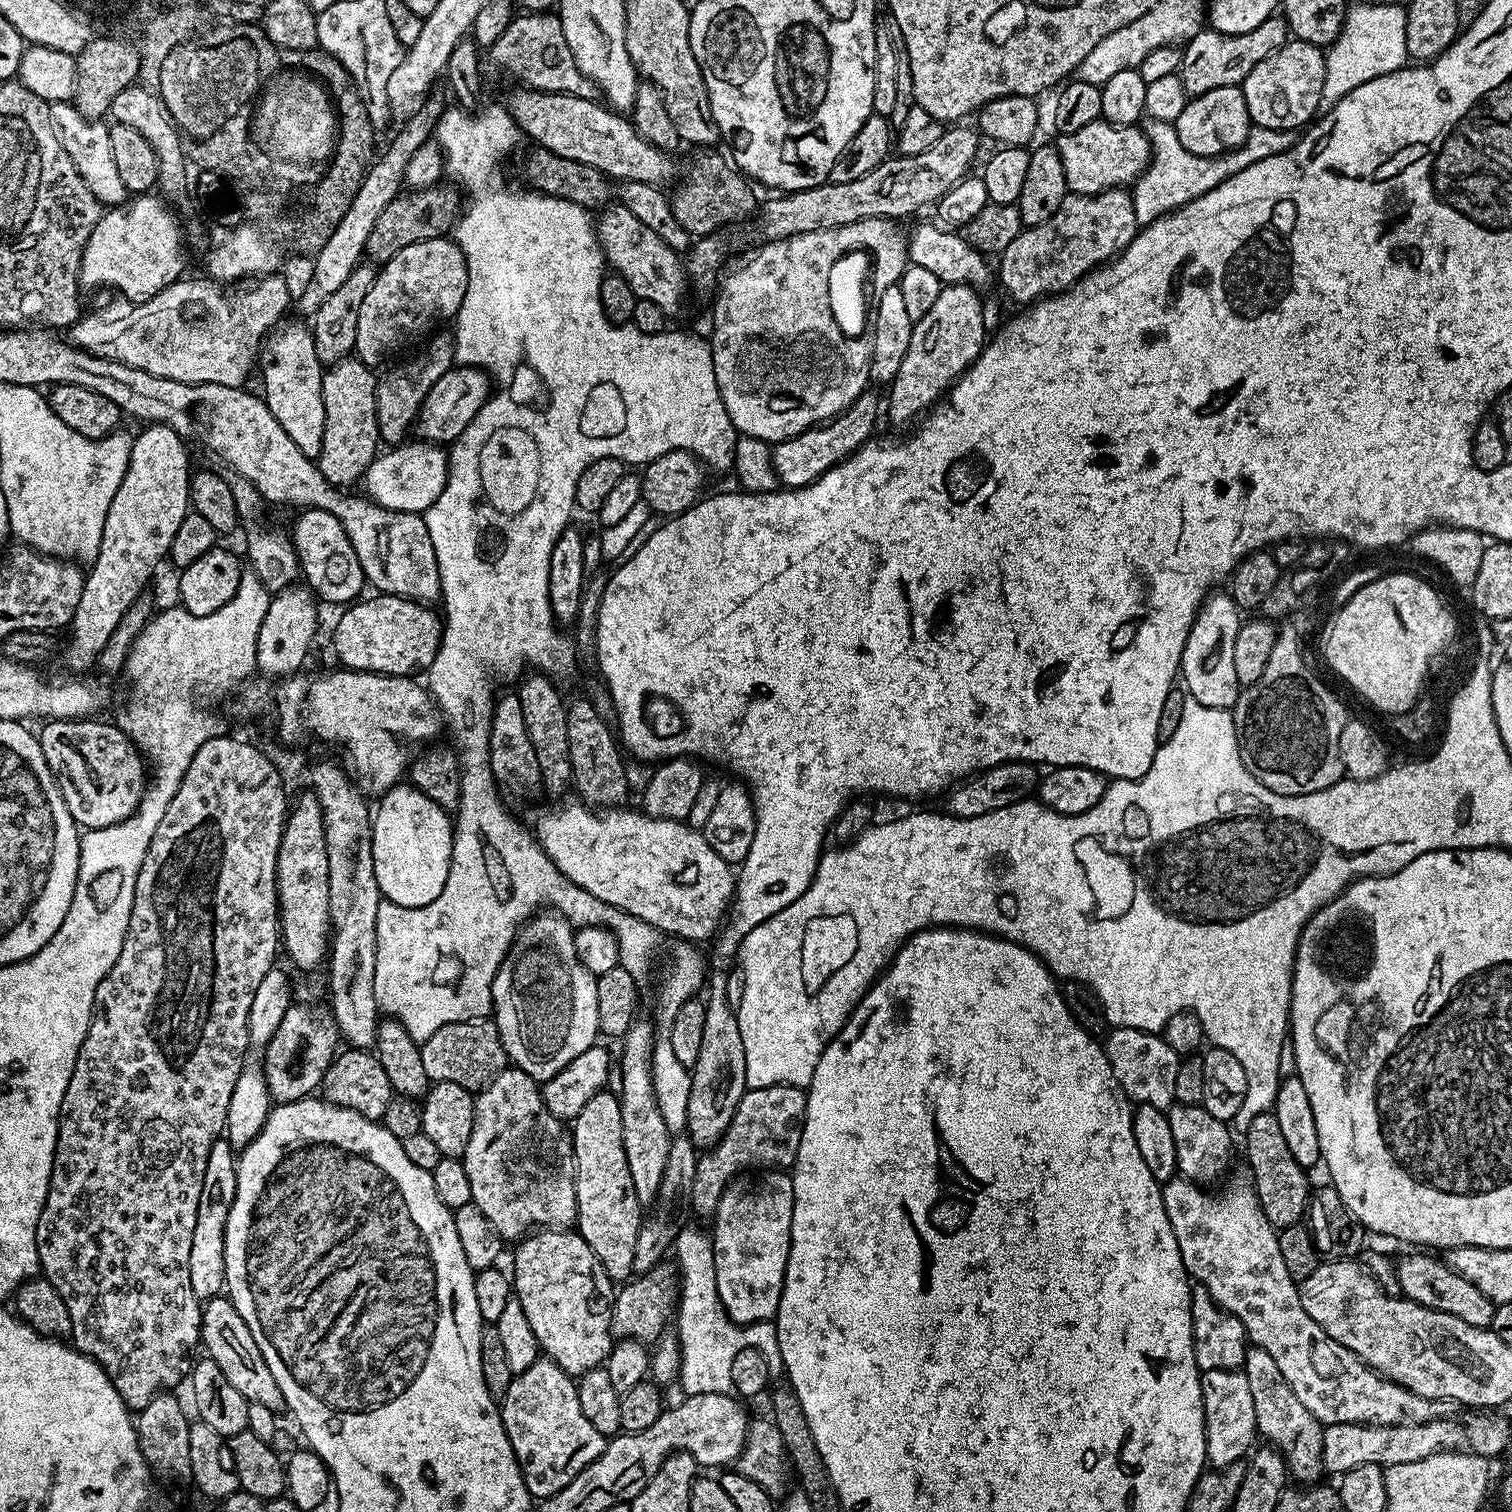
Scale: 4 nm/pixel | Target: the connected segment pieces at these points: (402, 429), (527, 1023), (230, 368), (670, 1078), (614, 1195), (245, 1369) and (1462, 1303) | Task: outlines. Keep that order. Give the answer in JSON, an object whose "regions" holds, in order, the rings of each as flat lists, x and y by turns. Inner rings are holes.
{"regions":[[[433,335,427,341,429,342,428,349,421,356,416,356,413,360,390,369,385,376,379,377,376,385,376,417,380,438,385,445,395,446,405,443,407,436,404,435,413,431,422,402,426,394,430,394,430,386,434,386,434,382,438,382,438,378,442,378,442,374,446,374,448,369,453,367,453,337,451,335,435,336]],[[544,910,533,915,517,932,508,947,508,956,500,963,492,983,492,1010,502,1046,509,1061,537,1082,554,1078,562,1066,574,1062,578,1054,597,1043,600,1032,596,977,576,957,573,931,573,926,555,910]],[[280,274,259,277,252,288,244,284,236,293,232,290,222,292,223,287,219,281,203,279,186,276,175,280,159,291,152,300,129,307,125,316,112,316,107,320,104,314,81,315,80,319,67,329,67,339,80,350,89,352,98,359,117,360,156,377,187,384,241,387,246,382,244,380,253,364,255,367,257,363,265,336,285,317,286,308,291,307,289,287]],[[680,946,672,965,668,968,668,977,660,984,660,1005,656,1008,654,1015,655,1025,662,1030,660,1035,655,1037,652,1045,652,1081,654,1082,654,1098,658,1098,658,1110,662,1114,662,1122,666,1122,666,1130,673,1134,683,1133,688,1118,688,1082,690,1079,689,1069,684,1068,682,1063,674,1058,673,1047,670,1046,670,1038,667,1033,671,1030,675,1015,679,1008,692,997,697,995,706,984,706,960,695,952,695,947]],[[605,1090,596,1092,586,1106,571,1121,570,1131,572,1145,574,1146,574,1158,576,1159,576,1211,575,1227,578,1234,594,1250,598,1262,606,1270,606,1274,613,1282,624,1282,633,1275,634,1248,638,1240,642,1223,642,1206,636,1197,634,1182,630,1178,630,1166,626,1166,626,1150,622,1146,622,1110,620,1109,620,1097,617,1093]],[[218,1295,203,1305,200,1339,202,1348,208,1351,205,1352,207,1359,212,1360,218,1366,218,1370,222,1370,222,1374,226,1374,226,1379,237,1388,238,1394,245,1396,249,1404,267,1406,271,1412,277,1414,285,1411,282,1390,278,1388,274,1374,270,1374,270,1366,266,1366,262,1350,258,1350,254,1334,250,1334,250,1326,242,1322,242,1314,238,1314,227,1295]],[[1412,1250,1409,1256,1395,1261,1396,1277,1400,1283,1400,1292,1407,1299,1418,1302,1427,1308,1440,1310,1446,1314,1454,1314,1454,1318,1462,1318,1462,1322,1470,1322,1470,1326,1491,1328,1492,1319,1496,1313,1496,1305,1474,1282,1466,1282,1462,1274,1448,1267,1443,1259,1435,1260,1432,1256,1423,1256,1423,1251]]]}

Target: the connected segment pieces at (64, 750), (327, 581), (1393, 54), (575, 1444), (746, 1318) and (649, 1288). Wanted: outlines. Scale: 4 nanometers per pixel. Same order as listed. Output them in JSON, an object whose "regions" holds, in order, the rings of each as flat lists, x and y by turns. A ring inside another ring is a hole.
{"regions":[[[100,718,50,720,43,726,45,728,38,732,38,739,42,746,44,762,50,766,52,777,60,787,68,812,81,829,113,826,139,808,146,787,146,761,121,728,117,728,112,722,103,724]],[[305,508,297,516,300,517,290,531,290,539,296,549,296,561,300,563,303,583,323,603,324,600,339,606,353,603,363,593,360,591,366,588,366,581,358,554,354,554,354,546,350,538,346,538,346,530,342,530,342,522,321,508]],[[1356,4,1345,11,1342,30,1324,58,1326,78,1322,82,1321,109,1334,107,1338,101,1346,98,1346,94,1350,94,1350,90,1362,86,1362,82,1390,74,1409,63,1406,20,1405,9,1396,4]],[[541,1358,532,1366,526,1366,526,1370,515,1373,510,1382,510,1390,506,1390,498,1407,504,1429,510,1438,510,1446,514,1446,526,1490,537,1501,558,1494,562,1486,570,1483,579,1472,586,1470,586,1466,590,1466,590,1462,594,1462,604,1453,606,1437,594,1430,594,1422,589,1422,586,1414,582,1414,582,1406,578,1406,576,1380,563,1372,552,1360]],[[764,1170,757,1180,749,1184,733,1183,722,1194,714,1213,716,1225,710,1228,714,1250,714,1274,718,1278,718,1298,726,1314,735,1324,761,1324,775,1317,784,1285,784,1271,792,1237,792,1215,794,1214,794,1186,792,1177,784,1170]],[[661,1262,646,1273,637,1275,629,1279,623,1285,624,1289,616,1292,616,1300,612,1304,612,1321,610,1330,616,1340,642,1340,645,1342,655,1342,659,1340,661,1334,669,1327,674,1316,674,1309,678,1304,678,1268,675,1263]]]}

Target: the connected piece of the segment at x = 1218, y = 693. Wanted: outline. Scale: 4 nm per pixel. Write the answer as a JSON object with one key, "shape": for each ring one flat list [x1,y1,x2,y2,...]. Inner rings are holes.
{"shape":[[1213,591,1200,605,1200,613,1194,618,1182,650,1180,672,1183,687,1191,699,1202,702,1202,706,1231,709,1242,691,1238,674,1234,674,1234,638,1240,629,1242,616,1231,595,1219,591]]}

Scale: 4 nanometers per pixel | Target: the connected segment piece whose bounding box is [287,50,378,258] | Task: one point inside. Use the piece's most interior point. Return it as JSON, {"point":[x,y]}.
{"point":[349,161]}

